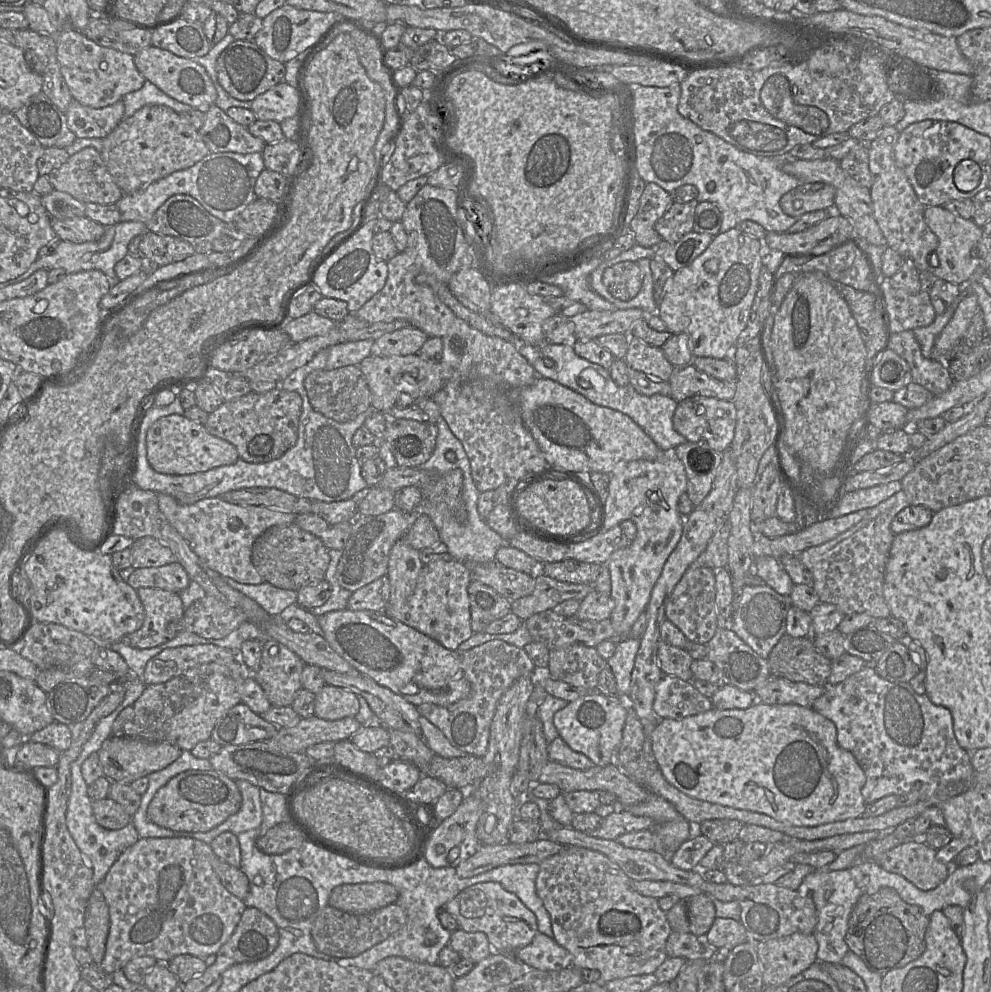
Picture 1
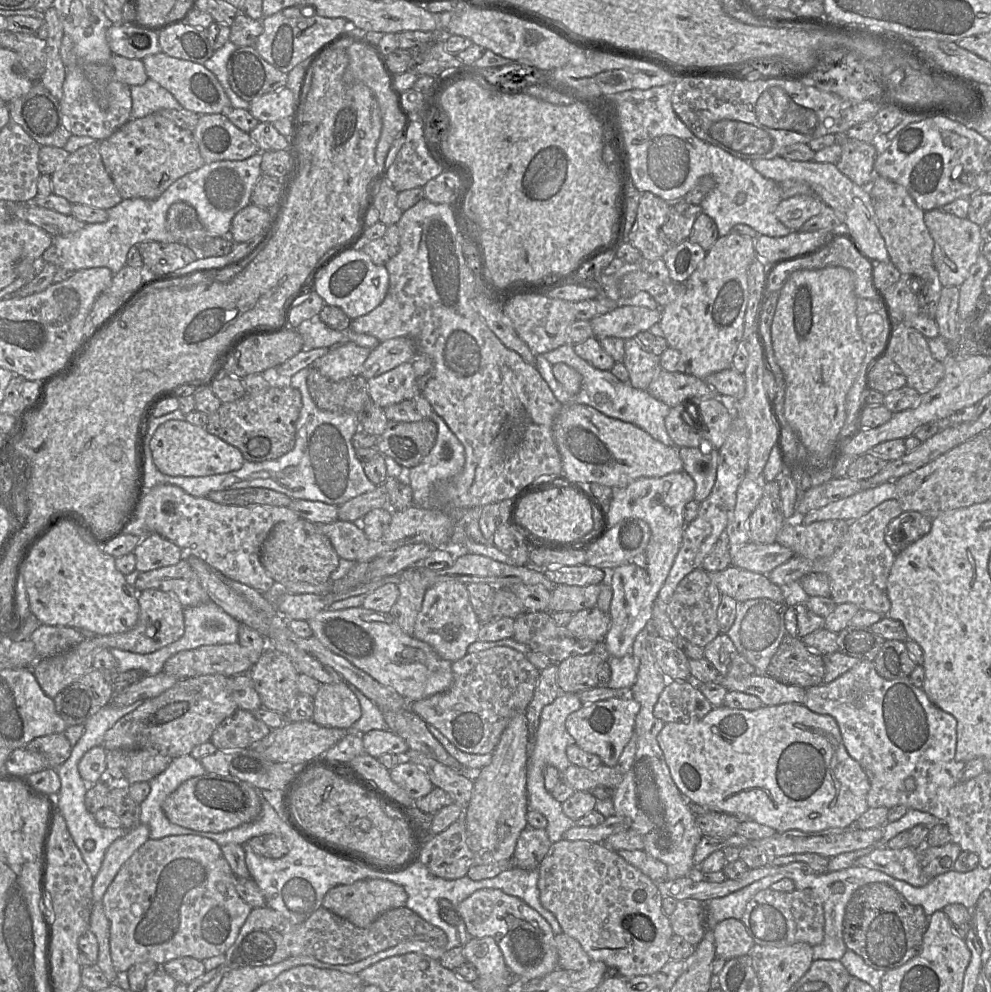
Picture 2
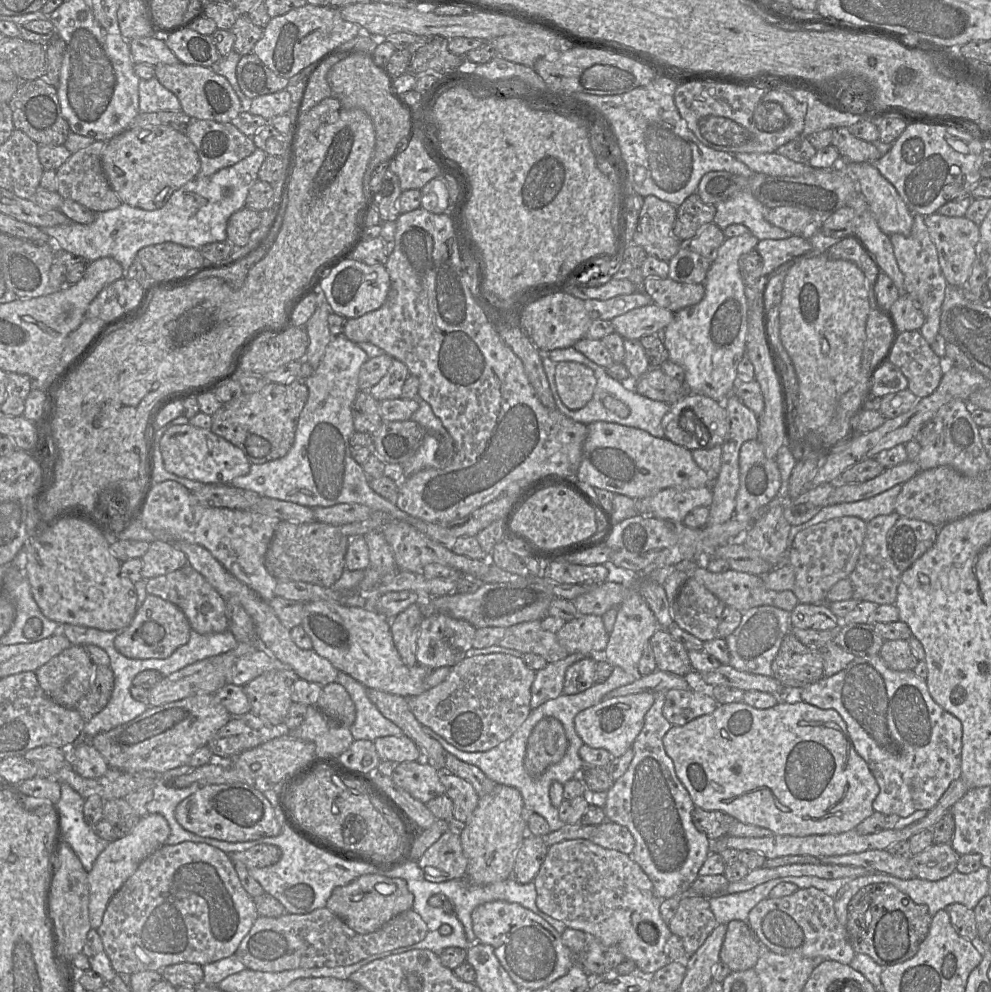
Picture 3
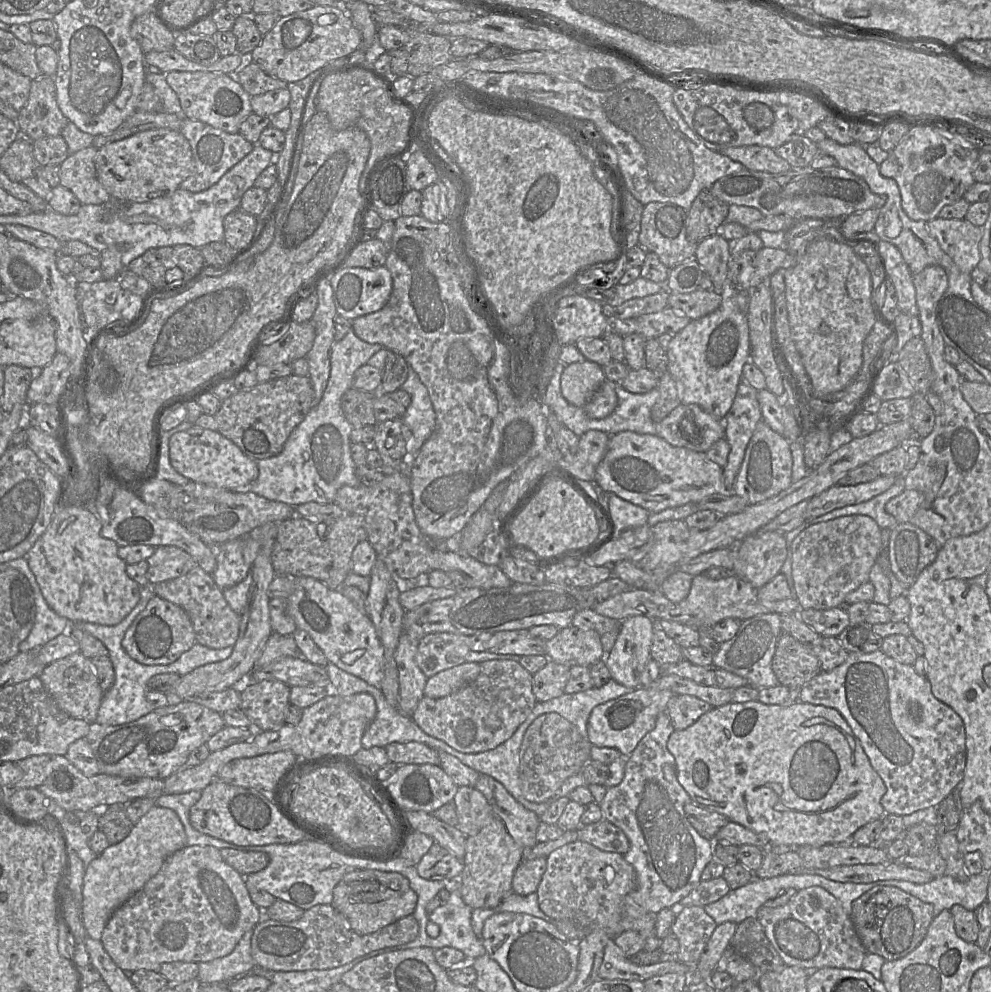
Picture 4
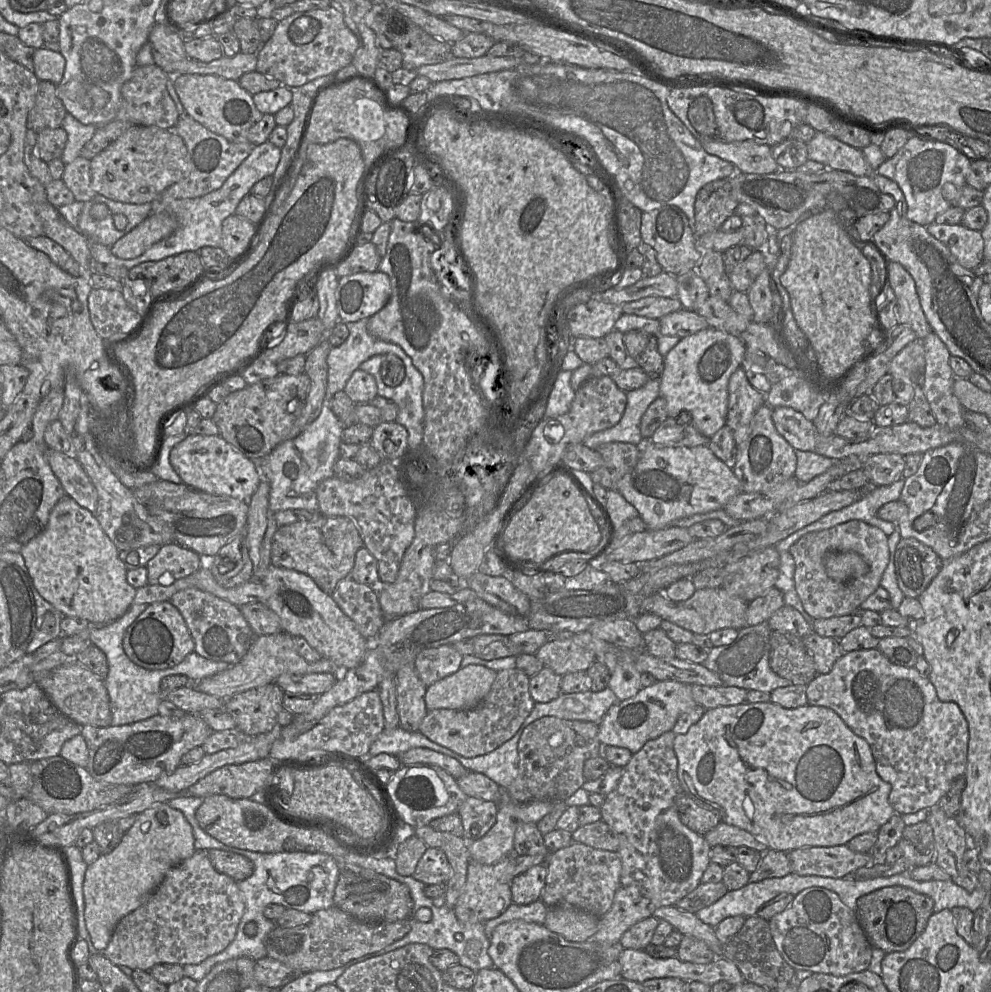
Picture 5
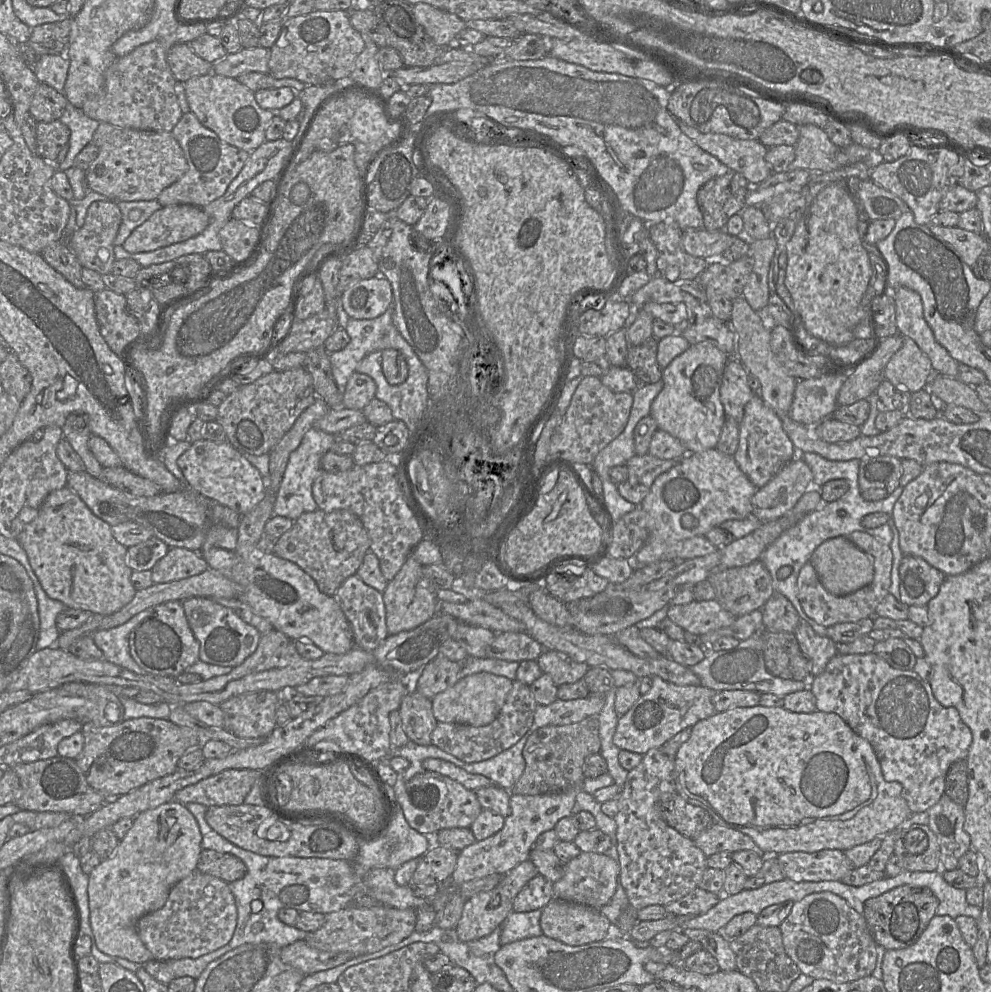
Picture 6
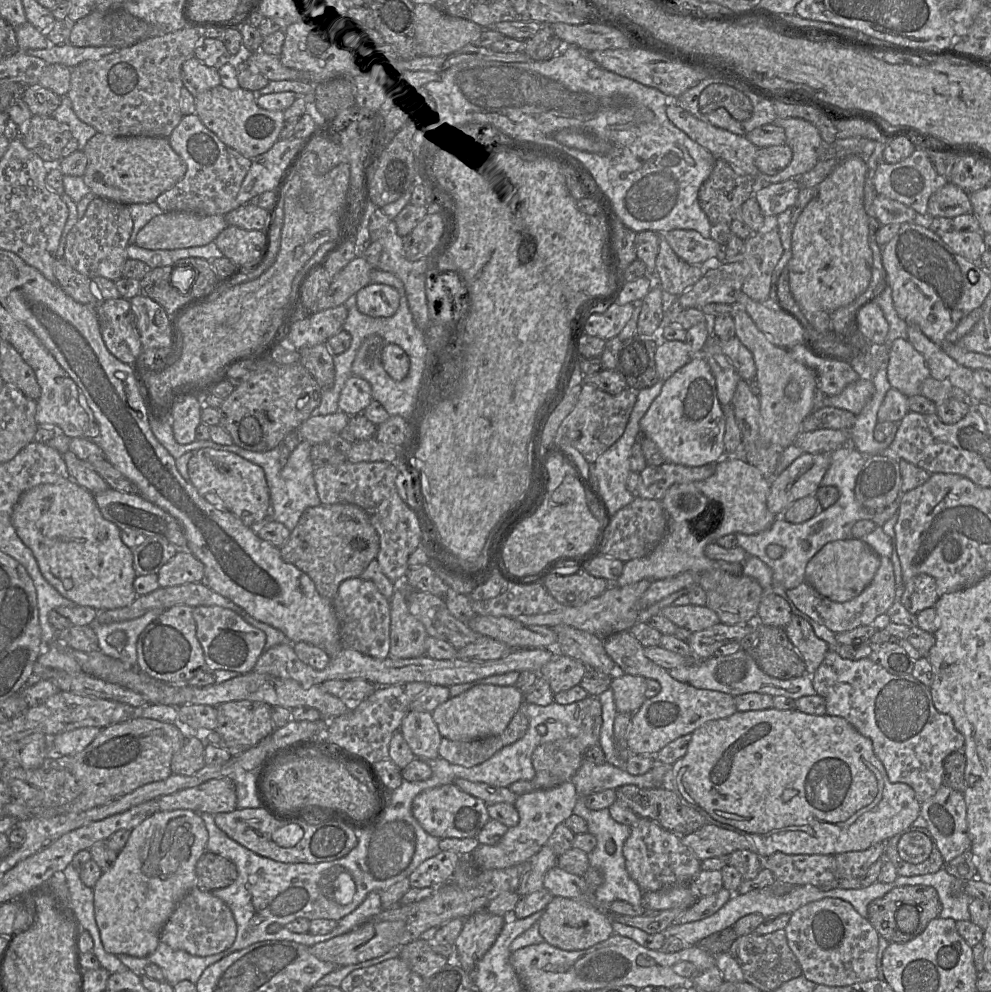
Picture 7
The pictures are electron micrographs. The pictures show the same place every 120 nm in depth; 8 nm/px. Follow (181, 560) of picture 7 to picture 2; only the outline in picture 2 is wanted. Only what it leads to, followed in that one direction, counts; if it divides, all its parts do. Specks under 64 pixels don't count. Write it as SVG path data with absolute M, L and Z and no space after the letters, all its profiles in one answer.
M159 534L142 537L132 553L136 558L135 570L139 572L176 565L186 556L181 548Z

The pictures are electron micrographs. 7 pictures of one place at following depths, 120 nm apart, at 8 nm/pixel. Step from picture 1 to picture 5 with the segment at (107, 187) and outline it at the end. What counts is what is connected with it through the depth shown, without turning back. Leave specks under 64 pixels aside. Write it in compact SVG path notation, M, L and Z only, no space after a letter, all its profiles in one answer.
M80 155L65 165L62 180L78 202L90 201L97 194L91 187L90 160Z

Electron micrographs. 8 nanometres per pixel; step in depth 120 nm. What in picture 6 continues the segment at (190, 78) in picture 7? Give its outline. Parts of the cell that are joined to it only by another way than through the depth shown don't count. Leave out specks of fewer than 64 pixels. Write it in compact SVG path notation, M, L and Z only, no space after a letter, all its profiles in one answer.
M175 44L166 59L176 81L181 83L212 72L212 64L195 54L189 44Z

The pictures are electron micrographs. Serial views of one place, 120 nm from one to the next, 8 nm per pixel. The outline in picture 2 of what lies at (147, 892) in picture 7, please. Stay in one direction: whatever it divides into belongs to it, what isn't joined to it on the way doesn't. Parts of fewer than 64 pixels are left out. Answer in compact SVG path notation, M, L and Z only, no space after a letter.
M139 824L127 833L115 840L106 850L101 868L94 877L92 886L93 902L102 901L103 895L115 878L122 865L132 854L150 839L148 825Z

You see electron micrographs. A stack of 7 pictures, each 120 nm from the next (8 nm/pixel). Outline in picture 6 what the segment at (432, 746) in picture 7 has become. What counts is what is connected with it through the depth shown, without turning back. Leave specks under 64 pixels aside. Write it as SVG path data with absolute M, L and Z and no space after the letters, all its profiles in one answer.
M410 688L398 710L408 739L418 745L431 745L431 734L438 723L433 716L431 700Z

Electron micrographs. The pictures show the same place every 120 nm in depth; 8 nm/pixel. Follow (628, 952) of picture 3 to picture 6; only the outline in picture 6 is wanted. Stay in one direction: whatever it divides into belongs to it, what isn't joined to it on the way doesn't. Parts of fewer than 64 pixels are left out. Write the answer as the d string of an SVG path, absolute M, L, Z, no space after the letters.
M581 852L564 864L563 877L552 885L553 898L600 909L613 897L619 879L619 863L607 854Z

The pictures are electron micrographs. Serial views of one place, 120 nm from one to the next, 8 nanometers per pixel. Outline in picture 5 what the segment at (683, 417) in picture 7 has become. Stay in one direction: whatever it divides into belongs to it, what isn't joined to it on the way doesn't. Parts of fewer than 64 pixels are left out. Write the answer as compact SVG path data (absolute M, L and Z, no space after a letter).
M712 327L680 339L664 357L660 379L660 396L666 401L668 417L687 411L695 428L710 439L726 424L728 382L730 376L745 365L745 351L741 339Z

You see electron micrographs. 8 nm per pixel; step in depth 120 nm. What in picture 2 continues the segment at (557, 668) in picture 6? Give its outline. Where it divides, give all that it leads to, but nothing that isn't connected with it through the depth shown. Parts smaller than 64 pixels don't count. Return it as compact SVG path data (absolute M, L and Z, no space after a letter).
M596 606L573 613L566 625L569 632L594 642L603 642L610 626L610 615Z

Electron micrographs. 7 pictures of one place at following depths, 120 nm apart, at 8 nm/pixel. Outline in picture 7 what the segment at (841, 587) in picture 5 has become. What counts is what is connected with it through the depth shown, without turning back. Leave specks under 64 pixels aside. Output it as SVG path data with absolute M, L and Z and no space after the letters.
M880 556L879 559L879 568L870 584L857 597L849 601L835 602L830 600L818 593L806 581L788 590L788 596L801 612L834 633L849 631L859 626L871 625L877 616L886 614L896 600L892 561L886 556Z

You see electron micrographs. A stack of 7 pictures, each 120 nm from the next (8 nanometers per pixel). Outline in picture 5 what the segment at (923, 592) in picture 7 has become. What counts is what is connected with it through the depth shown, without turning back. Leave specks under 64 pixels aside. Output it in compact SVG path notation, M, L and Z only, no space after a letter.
M901 538L894 555L897 584L904 597L916 598L941 570L943 560L915 538Z

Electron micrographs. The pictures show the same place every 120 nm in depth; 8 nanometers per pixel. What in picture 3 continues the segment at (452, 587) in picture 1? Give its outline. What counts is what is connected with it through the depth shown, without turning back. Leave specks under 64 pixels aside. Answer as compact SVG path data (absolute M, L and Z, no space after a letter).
M437 613L424 617L417 640L417 664L431 669L453 667L463 659L473 646L476 628L468 621L453 618L447 614Z

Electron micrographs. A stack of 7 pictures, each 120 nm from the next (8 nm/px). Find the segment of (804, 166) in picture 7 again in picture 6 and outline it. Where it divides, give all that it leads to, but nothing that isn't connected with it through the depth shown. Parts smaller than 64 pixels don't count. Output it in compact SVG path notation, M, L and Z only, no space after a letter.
M797 125L799 138L794 145L795 158L788 171L806 169L813 173L828 172L848 165L842 149L837 147L826 132L814 125Z

